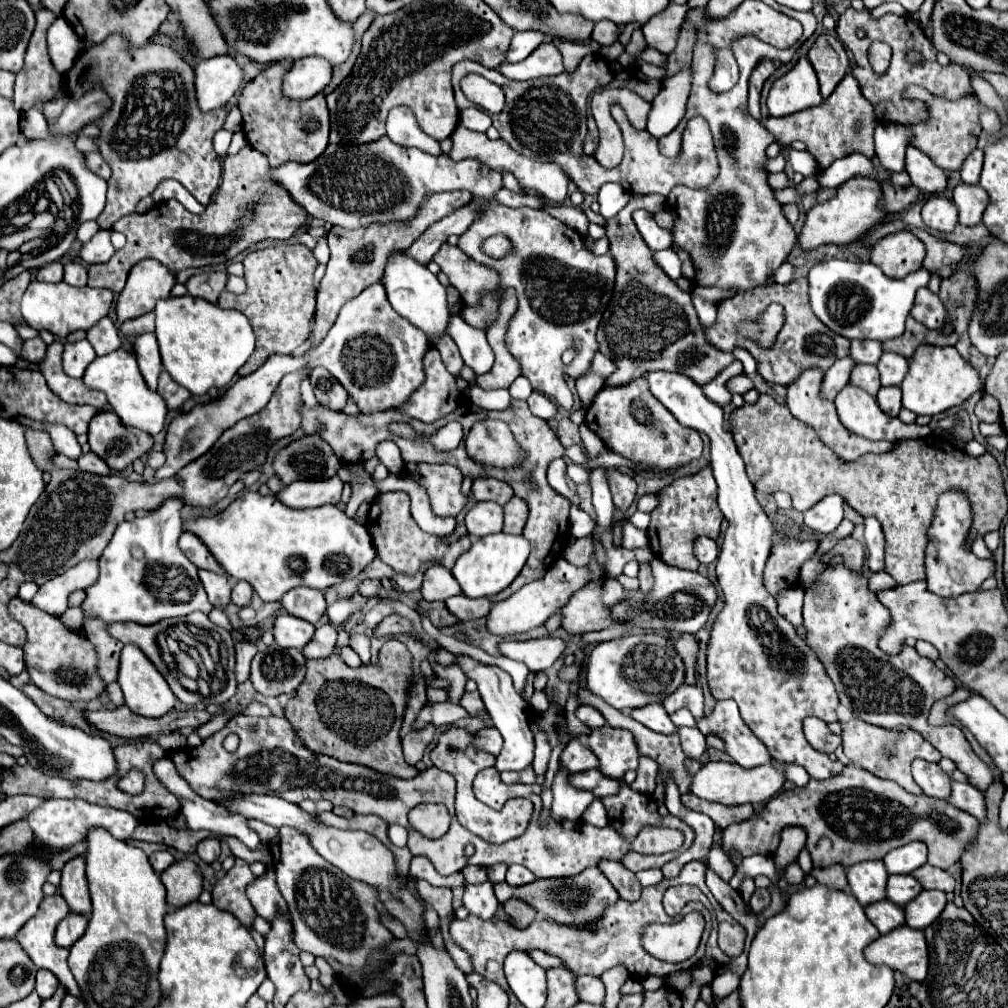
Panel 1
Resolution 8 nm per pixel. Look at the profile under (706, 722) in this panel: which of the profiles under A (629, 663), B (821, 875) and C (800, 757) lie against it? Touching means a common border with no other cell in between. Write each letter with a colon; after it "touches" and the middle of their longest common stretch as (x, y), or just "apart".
A: apart
B: apart
C: touches (748, 726)

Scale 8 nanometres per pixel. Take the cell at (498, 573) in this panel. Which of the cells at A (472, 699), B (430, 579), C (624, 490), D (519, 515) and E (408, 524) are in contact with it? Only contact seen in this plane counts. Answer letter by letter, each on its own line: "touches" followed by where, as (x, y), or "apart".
A: apart
B: touches (457, 581)
C: apart
D: touches (511, 533)
E: touches (461, 553)

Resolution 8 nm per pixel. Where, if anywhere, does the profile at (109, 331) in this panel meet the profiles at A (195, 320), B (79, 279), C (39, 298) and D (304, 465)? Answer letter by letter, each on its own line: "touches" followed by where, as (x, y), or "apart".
A: apart
B: apart
C: touches (97, 322)
D: apart

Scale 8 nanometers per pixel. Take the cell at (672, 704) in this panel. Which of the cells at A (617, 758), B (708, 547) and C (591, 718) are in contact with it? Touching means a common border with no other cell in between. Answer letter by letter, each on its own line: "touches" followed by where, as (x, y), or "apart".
A: apart
B: apart
C: apart

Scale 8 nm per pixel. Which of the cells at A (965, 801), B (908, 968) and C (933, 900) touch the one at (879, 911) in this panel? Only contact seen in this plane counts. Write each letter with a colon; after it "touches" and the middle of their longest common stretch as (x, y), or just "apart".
A: apart
B: touches (893, 929)
C: touches (904, 915)

